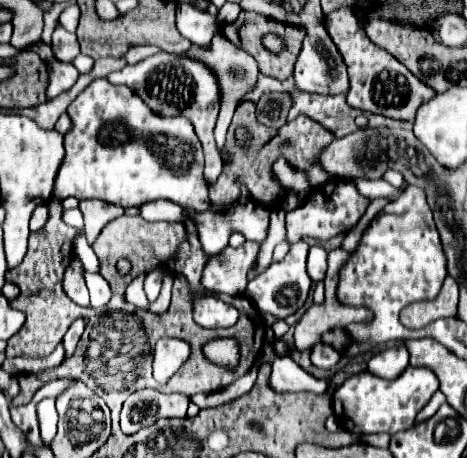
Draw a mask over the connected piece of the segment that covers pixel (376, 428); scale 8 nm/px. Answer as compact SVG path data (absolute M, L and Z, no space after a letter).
M408 366L396 380L384 380L370 372L362 372L358 376L348 378L346 384L334 392L332 408L340 428L346 432L352 432L354 428L354 434L358 436L378 434L378 432L396 434L414 426L416 414L428 404L428 400L436 390L438 390L438 378L436 374L432 374L432 370L424 366L420 368Z

